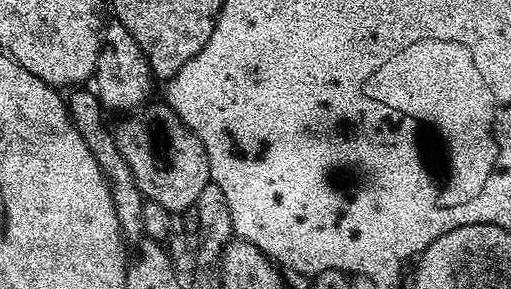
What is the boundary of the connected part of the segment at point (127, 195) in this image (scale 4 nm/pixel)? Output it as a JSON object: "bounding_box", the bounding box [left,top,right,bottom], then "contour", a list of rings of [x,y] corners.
{"bounding_box":[66,87,144,234],"contour":[[[76,87],[67,94],[66,104],[68,114],[72,116],[72,122],[78,131],[78,135],[82,135],[82,139],[86,139],[86,147],[90,147],[90,155],[94,155],[94,159],[110,187],[110,195],[114,199],[114,207],[116,208],[121,230],[125,234],[139,234],[142,230],[144,196],[140,194],[140,188],[134,179],[134,171],[130,171],[130,163],[126,163],[122,151],[118,151],[118,143],[113,130],[110,125],[108,129],[107,123],[104,122],[103,115],[105,116],[105,114],[102,112],[99,99],[96,98],[96,94],[91,88]]]}

